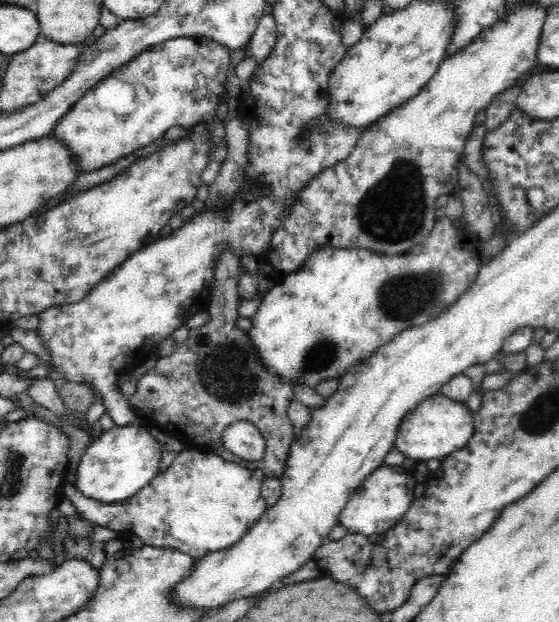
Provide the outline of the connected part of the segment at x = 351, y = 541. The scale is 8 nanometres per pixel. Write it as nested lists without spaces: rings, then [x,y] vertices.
[[[347,533],[339,540],[326,540],[316,550],[316,553],[300,568],[297,572],[290,573],[288,577],[281,579],[277,585],[271,589],[281,589],[283,586],[293,585],[305,581],[318,580],[321,578],[332,578],[335,582],[349,583],[353,586],[355,580],[358,580],[359,574],[365,571],[371,565],[373,557],[373,544],[370,536],[361,533]]]

